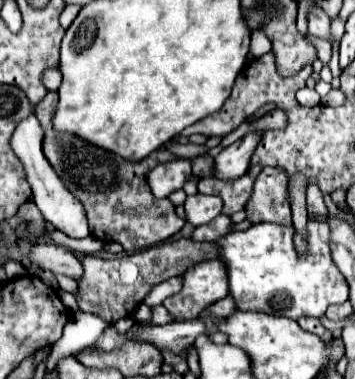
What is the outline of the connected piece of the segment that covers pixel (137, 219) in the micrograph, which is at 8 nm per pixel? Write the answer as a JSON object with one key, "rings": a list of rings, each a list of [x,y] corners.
{"rings":[[[48,91],[48,95],[36,105],[36,117],[44,127],[44,155],[58,177],[64,181],[66,189],[70,189],[74,197],[80,199],[80,203],[84,205],[92,237],[102,243],[116,241],[124,247],[126,253],[134,253],[136,249],[158,245],[160,241],[180,231],[184,221],[178,221],[176,211],[164,211],[162,199],[150,195],[150,187],[146,181],[150,169],[176,157],[166,149],[158,149],[144,157],[144,161],[124,161],[122,157],[116,157],[116,153],[94,147],[92,143],[78,139],[76,135],[60,133],[52,125],[56,101],[58,93]]]}

